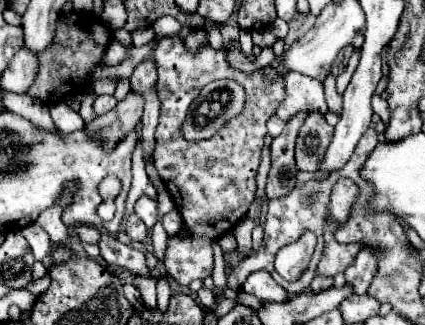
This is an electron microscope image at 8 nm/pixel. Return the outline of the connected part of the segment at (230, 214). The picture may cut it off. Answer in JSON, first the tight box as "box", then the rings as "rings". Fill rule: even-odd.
{"box":[153,37,285,287],"rings":[[[161,37],[153,51],[157,63],[157,93],[161,99],[161,115],[155,131],[155,167],[169,189],[177,211],[183,217],[185,233],[171,235],[167,239],[165,267],[167,275],[187,287],[195,279],[205,279],[213,271],[213,241],[229,233],[241,221],[249,205],[255,199],[255,175],[259,167],[263,139],[267,135],[267,121],[275,115],[275,109],[285,97],[283,75],[267,81],[263,69],[247,75],[235,71],[227,65],[225,51],[215,51],[213,47],[203,47],[197,55],[187,53],[183,39]],[[217,79],[235,79],[245,87],[247,103],[245,111],[219,130],[213,139],[207,141],[187,141],[181,135],[181,125],[185,121],[187,109],[199,91]]]}

